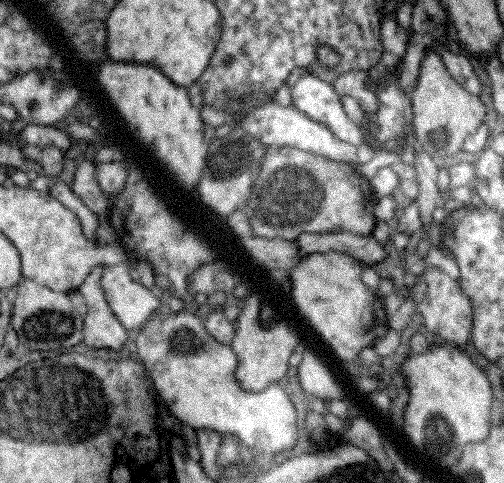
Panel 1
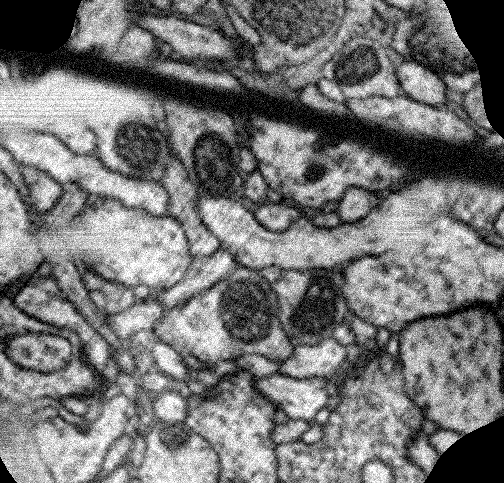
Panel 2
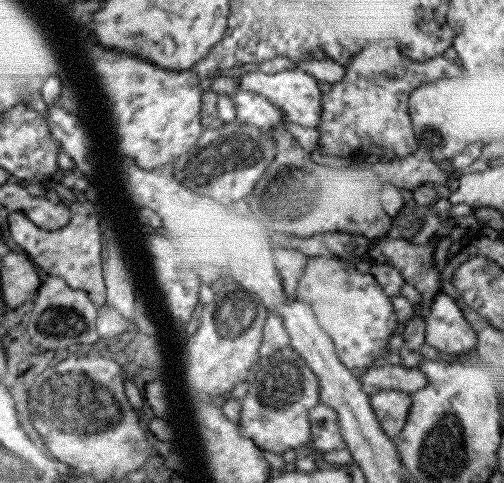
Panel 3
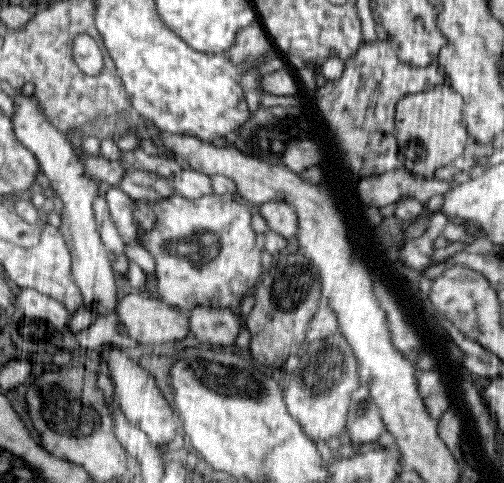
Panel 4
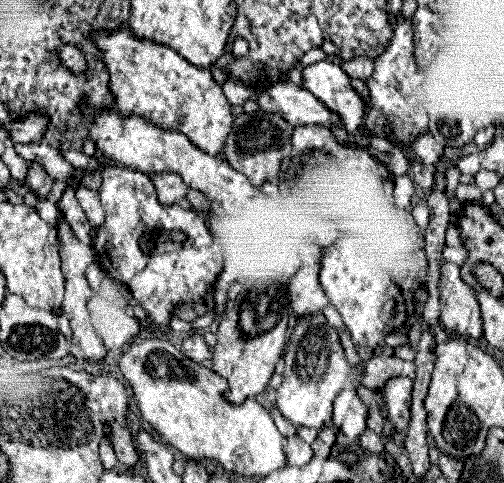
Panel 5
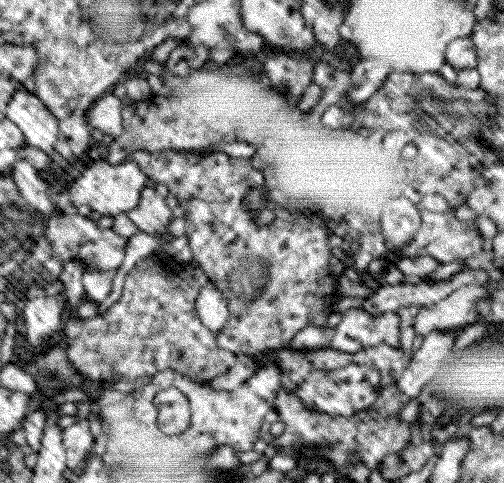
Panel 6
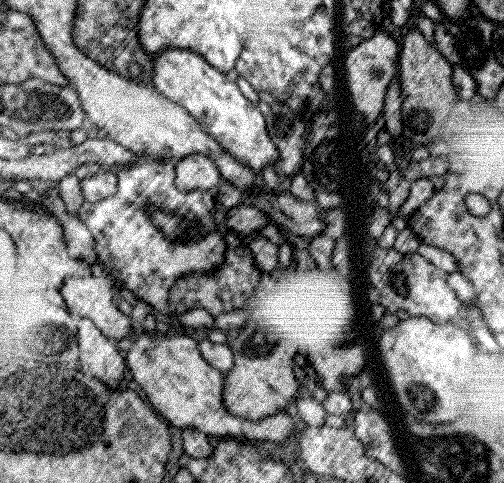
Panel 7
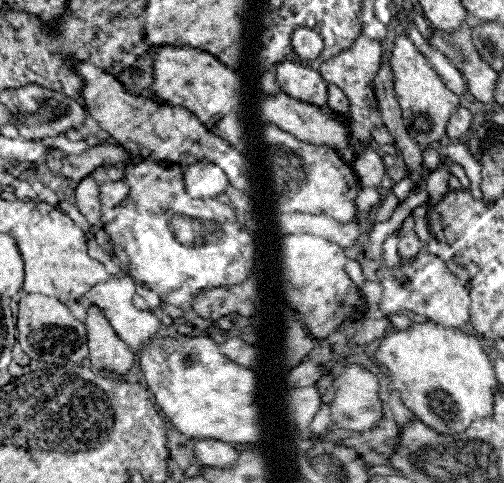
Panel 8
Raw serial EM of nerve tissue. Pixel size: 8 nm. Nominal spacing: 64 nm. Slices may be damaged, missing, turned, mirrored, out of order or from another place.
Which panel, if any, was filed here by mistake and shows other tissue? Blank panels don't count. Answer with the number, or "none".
6

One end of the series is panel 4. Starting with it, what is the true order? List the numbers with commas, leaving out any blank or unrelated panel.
4, 3, 2, 5, 1, 8, 7

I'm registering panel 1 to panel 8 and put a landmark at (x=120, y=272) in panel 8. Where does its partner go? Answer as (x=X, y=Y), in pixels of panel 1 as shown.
(x=116, y=250)

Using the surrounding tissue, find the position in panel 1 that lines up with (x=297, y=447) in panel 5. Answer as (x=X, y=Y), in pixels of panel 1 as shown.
(x=315, y=429)

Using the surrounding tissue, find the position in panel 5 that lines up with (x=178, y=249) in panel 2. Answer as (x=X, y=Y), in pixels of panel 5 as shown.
(x=337, y=264)

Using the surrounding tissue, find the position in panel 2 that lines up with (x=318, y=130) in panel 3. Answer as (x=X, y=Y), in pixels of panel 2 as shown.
(x=263, y=376)

